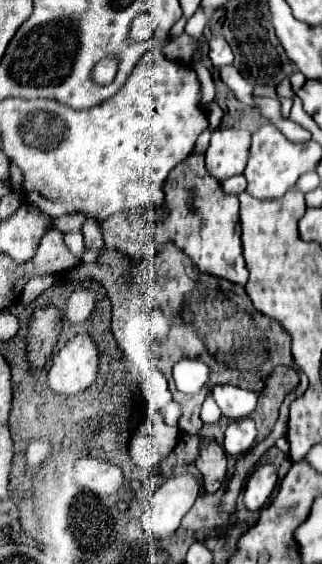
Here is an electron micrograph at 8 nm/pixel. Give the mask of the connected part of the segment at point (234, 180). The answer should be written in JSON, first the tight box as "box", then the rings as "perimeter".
{"box":[221,174,247,196],"perimeter":[[[237,174],[237,176],[231,176],[231,178],[221,180],[221,186],[223,186],[223,192],[225,192],[225,194],[235,194],[235,196],[239,196],[241,192],[245,192],[247,182],[245,182],[245,178],[243,178],[241,174]]]}

